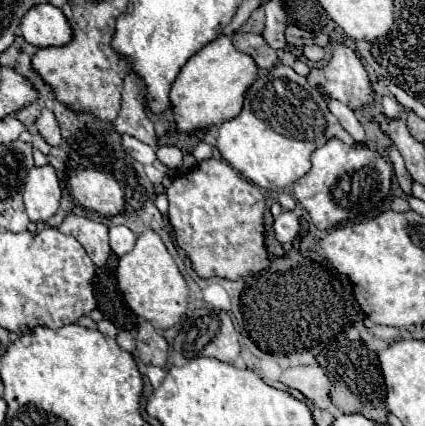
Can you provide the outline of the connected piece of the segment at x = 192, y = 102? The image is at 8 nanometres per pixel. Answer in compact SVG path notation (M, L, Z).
M220 35L218 39L210 41L188 59L188 63L182 67L172 85L170 99L174 105L172 111L176 119L176 129L192 133L200 127L234 119L242 111L244 95L256 77L258 77L256 61L252 59L252 55L238 51L232 45L230 35Z

